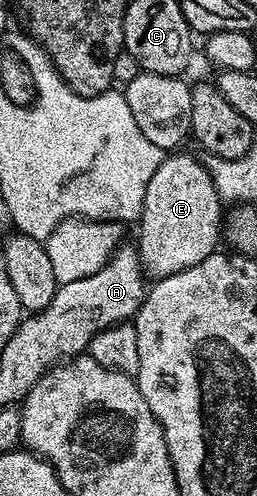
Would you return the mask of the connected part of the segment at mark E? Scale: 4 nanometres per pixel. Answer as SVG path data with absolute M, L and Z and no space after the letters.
M167 153L160 168L152 172L152 180L148 180L148 192L144 192L144 204L136 222L138 259L142 261L143 271L154 280L184 272L184 268L192 268L192 264L200 264L200 260L212 256L219 249L218 238L220 242L224 234L224 203L218 197L212 176L201 161L197 162L192 155L182 153Z

